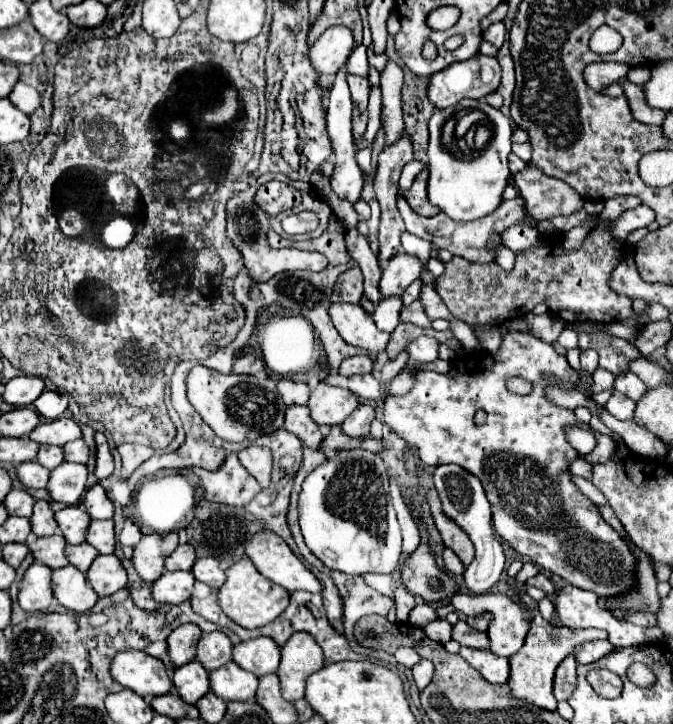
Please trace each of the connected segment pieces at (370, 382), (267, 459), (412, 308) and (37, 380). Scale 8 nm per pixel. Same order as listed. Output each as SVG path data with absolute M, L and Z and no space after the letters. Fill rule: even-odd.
M372 374L352 376L348 382L348 390L352 390L358 398L364 398L364 400L376 400L382 394L382 386Z
M248 446L238 454L242 466L258 480L262 488L270 486L270 474L272 474L272 452L268 448L260 446Z
M416 300L416 302L412 302L410 306L402 308L402 320L404 320L404 322L412 322L412 324L422 326L422 328L428 328L428 326L432 324L432 320L426 316L424 306L422 306L420 300Z
M22 374L4 384L2 398L12 406L28 406L42 394L42 390L44 390L44 378Z

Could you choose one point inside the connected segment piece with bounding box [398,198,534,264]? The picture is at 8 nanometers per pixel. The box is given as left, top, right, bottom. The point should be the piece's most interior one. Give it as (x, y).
(475, 241)

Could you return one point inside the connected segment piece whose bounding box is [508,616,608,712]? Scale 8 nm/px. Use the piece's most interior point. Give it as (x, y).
(532, 668)

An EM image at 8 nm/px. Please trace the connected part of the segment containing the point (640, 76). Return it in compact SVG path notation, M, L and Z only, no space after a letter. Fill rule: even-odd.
M637 66L629 69L627 78L632 83L642 86L648 81L650 76L651 73L648 66Z

